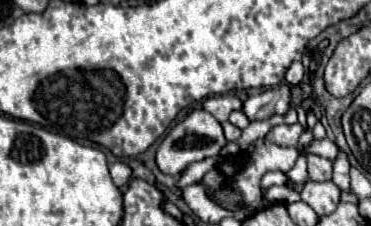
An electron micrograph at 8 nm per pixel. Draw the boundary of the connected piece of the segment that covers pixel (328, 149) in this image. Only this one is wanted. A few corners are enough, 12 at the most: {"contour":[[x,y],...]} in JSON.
{"contour":[[314,140],[306,154],[336,158],[338,146],[334,142]]}

